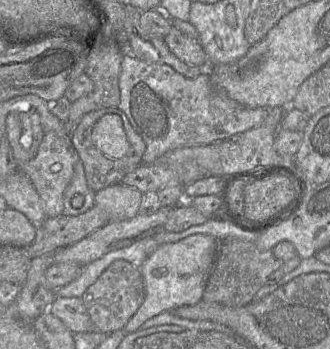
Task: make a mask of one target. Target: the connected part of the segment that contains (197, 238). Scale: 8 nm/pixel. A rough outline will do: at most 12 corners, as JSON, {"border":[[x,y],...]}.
{"border":[[218,240],[157,247],[139,268],[145,298],[126,333],[200,302]]}

